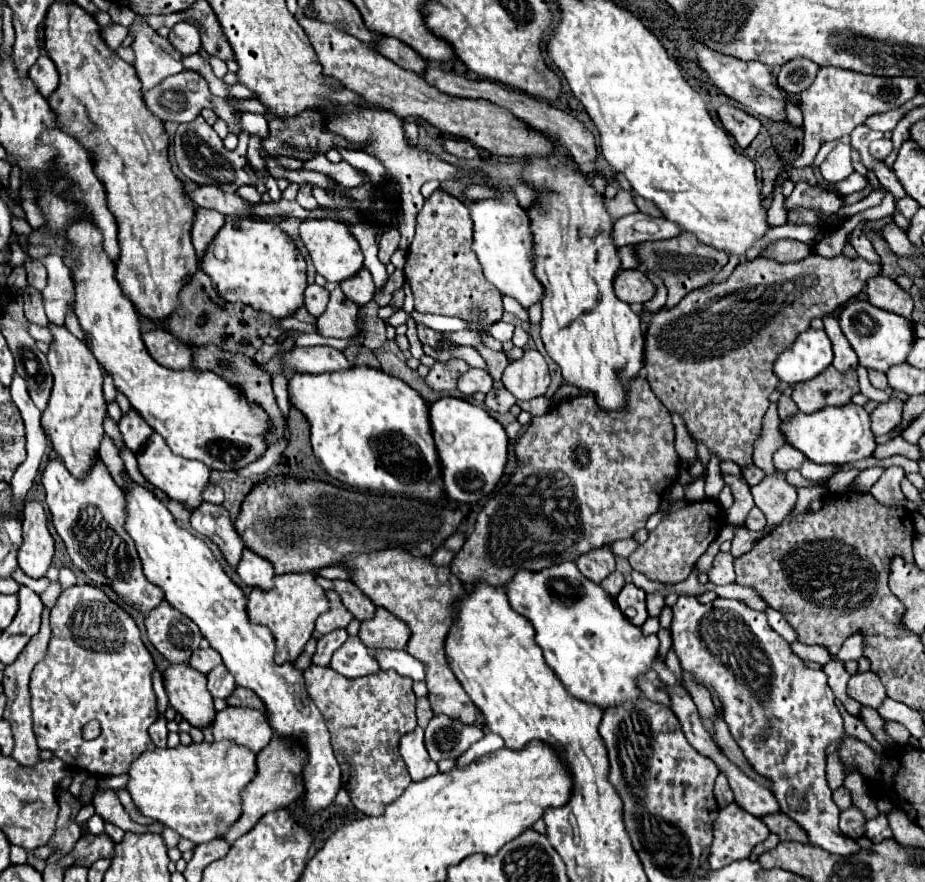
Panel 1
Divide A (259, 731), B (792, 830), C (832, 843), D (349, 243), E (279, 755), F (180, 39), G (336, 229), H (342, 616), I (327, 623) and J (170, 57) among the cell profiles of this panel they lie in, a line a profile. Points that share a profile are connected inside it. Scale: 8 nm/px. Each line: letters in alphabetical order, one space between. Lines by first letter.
A
B
C
D G
E
F
H I
J

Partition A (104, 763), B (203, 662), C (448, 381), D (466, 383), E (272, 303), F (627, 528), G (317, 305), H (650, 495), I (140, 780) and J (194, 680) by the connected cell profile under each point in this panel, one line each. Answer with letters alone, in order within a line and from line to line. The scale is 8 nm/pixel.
A
B
C
D
E
F H
G
I
J

